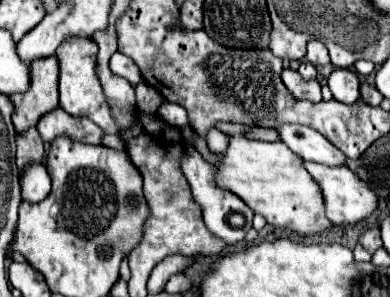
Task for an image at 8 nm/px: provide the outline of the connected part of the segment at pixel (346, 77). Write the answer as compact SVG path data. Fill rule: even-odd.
M333 70L329 76L329 88L333 98L343 104L359 100L359 76L353 70Z

